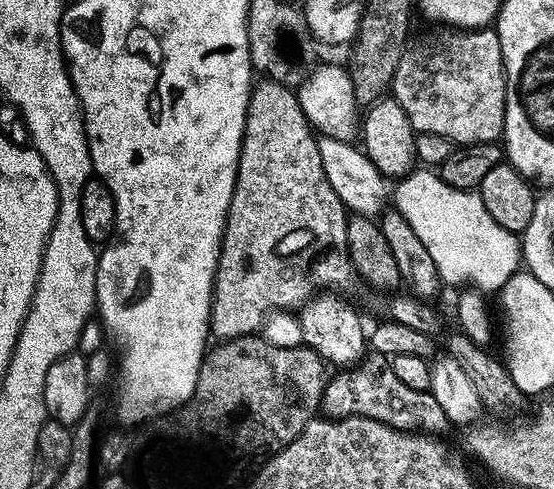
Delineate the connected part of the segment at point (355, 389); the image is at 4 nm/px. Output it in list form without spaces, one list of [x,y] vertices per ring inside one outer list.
[[[370,352],[356,365],[342,368],[338,373],[341,373],[338,377],[328,378],[325,394],[321,396],[320,412],[326,418],[366,417],[404,433],[426,435],[441,435],[445,428],[450,428],[451,423],[447,415],[443,415],[443,407],[435,403],[435,395],[428,391],[411,391],[411,387],[406,387],[399,380],[399,375],[395,375],[390,358],[383,353]]]

